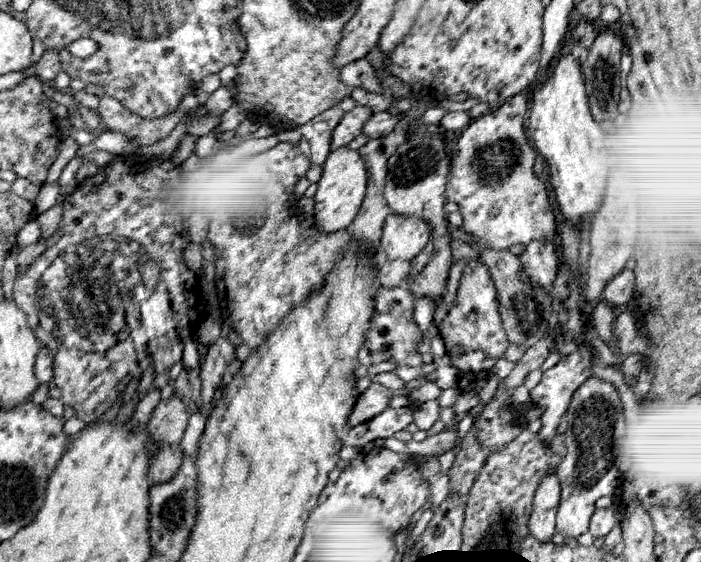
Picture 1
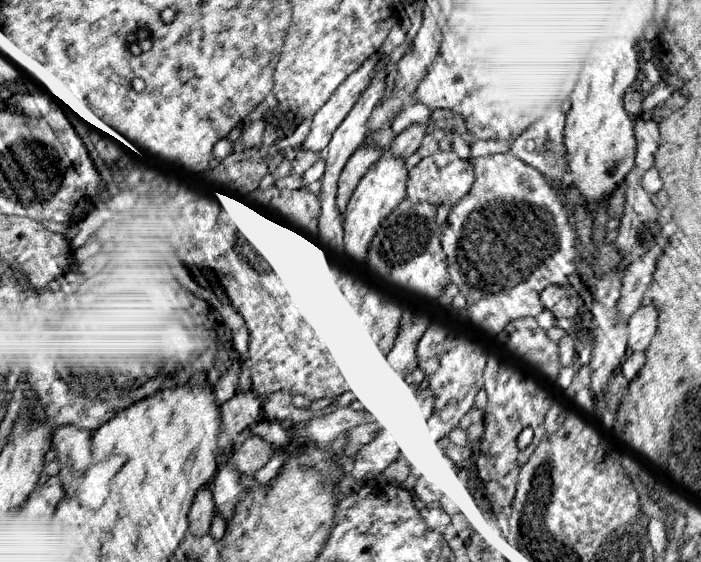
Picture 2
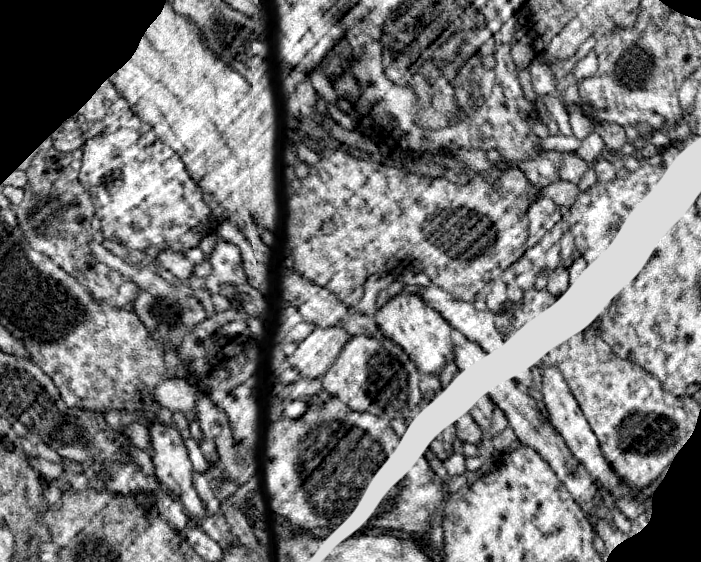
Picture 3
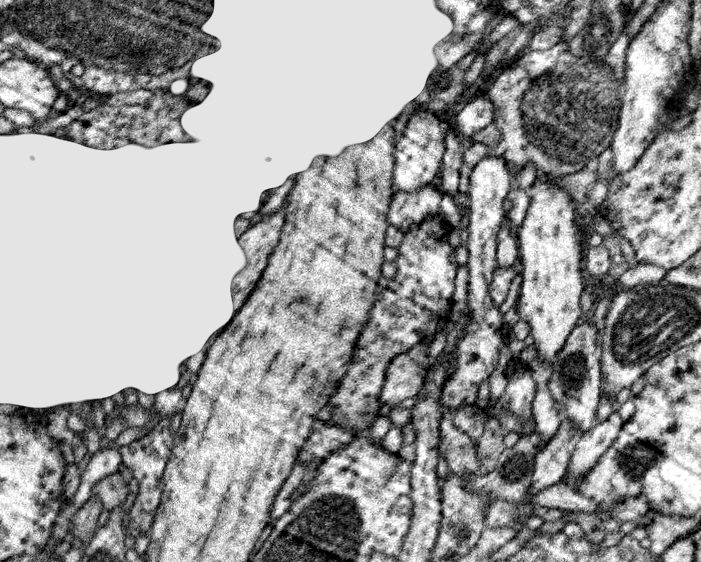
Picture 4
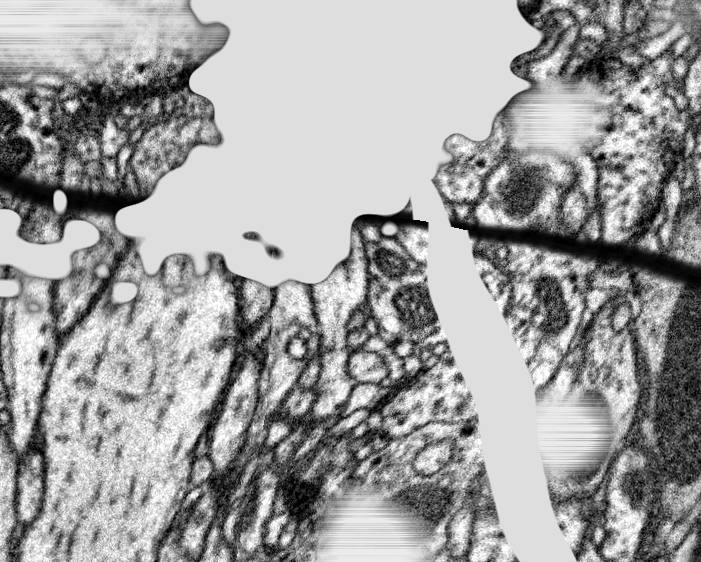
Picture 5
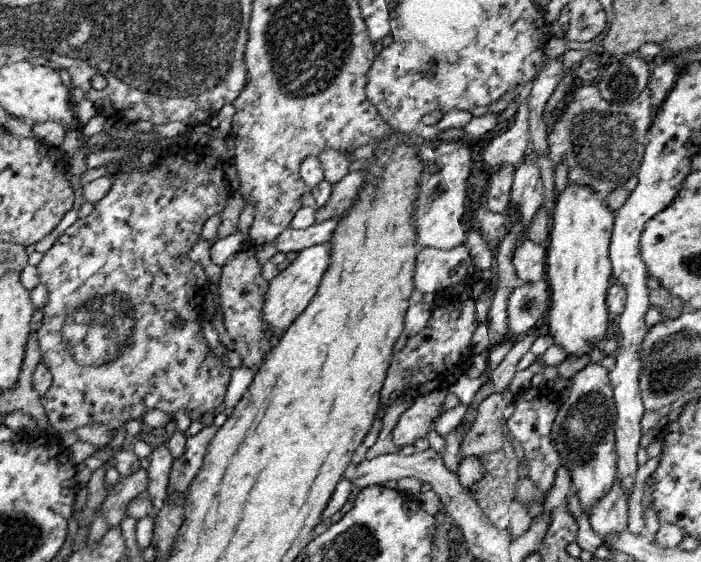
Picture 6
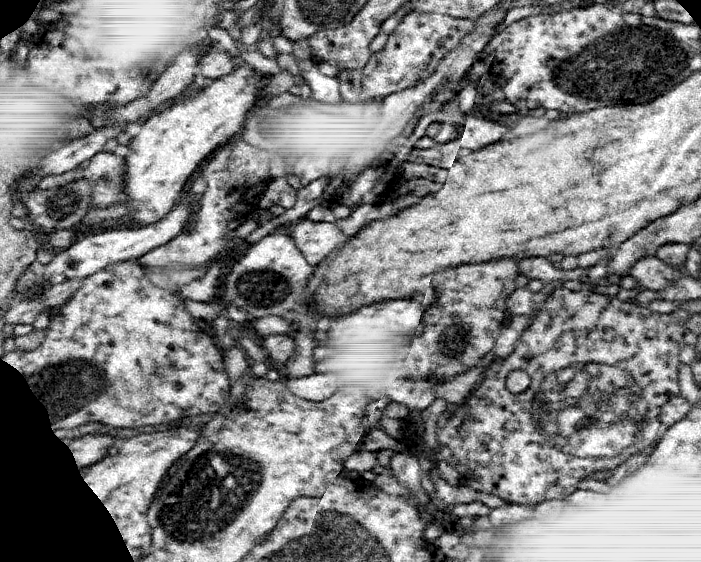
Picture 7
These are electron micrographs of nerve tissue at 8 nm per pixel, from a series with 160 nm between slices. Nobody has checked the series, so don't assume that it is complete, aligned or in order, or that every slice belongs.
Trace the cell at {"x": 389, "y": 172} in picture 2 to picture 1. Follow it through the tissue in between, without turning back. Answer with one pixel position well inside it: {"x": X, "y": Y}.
{"x": 341, "y": 190}

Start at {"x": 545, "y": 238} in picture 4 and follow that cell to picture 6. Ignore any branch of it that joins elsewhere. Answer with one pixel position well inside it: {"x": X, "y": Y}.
{"x": 580, "y": 270}

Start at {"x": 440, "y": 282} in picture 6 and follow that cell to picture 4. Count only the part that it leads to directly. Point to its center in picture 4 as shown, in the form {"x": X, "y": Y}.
{"x": 407, "y": 210}

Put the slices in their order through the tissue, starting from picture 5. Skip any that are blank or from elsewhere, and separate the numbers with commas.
5, 2, 3, 1, 7, 6, 4

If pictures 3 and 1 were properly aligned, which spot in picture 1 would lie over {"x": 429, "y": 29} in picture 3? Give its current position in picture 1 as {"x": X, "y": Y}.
{"x": 81, "y": 312}

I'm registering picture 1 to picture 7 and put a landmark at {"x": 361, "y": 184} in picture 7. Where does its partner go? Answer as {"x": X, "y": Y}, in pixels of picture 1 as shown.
{"x": 426, "y": 311}

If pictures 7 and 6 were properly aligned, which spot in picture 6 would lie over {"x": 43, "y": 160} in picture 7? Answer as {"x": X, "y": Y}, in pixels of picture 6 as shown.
{"x": 668, "y": 115}

